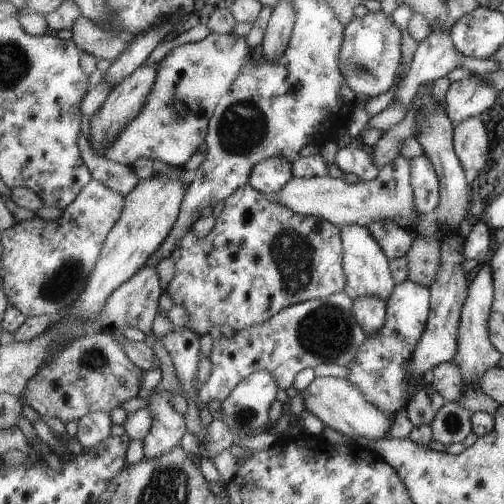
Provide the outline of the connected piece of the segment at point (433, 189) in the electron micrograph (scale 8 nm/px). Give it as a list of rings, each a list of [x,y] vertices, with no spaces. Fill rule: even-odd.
[[[426,155],[411,161],[414,204],[419,215],[434,211],[440,204],[440,181],[438,173]]]

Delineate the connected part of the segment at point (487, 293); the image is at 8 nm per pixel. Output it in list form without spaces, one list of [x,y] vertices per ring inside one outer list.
[[[488,263],[482,266],[476,278],[470,283],[470,296],[464,305],[460,325],[459,351],[453,360],[461,372],[463,382],[462,395],[457,402],[473,414],[484,411],[495,416],[501,406],[478,388],[478,376],[483,375],[488,369],[498,367],[502,356],[490,340],[490,319],[495,298],[494,271],[492,265]]]

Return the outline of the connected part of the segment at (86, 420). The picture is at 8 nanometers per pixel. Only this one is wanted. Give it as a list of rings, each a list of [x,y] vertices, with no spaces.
[[[94,411],[79,420],[75,438],[85,449],[94,448],[111,437],[111,430],[113,430],[113,420],[110,414]]]

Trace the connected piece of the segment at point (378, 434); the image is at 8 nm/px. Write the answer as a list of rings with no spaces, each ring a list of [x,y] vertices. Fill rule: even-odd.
[[[323,376],[315,378],[303,392],[305,408],[319,418],[325,426],[333,431],[346,435],[352,440],[365,438],[368,441],[379,441],[386,438],[395,424],[395,416],[386,412],[367,399],[364,391],[347,379]]]

